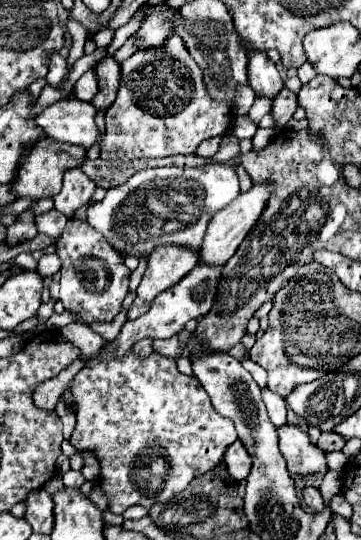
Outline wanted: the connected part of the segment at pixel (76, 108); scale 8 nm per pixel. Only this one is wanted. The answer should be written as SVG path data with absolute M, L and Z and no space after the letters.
M60 99L36 117L36 125L44 131L46 137L90 149L92 143L96 143L100 137L94 115L96 109L86 101Z

